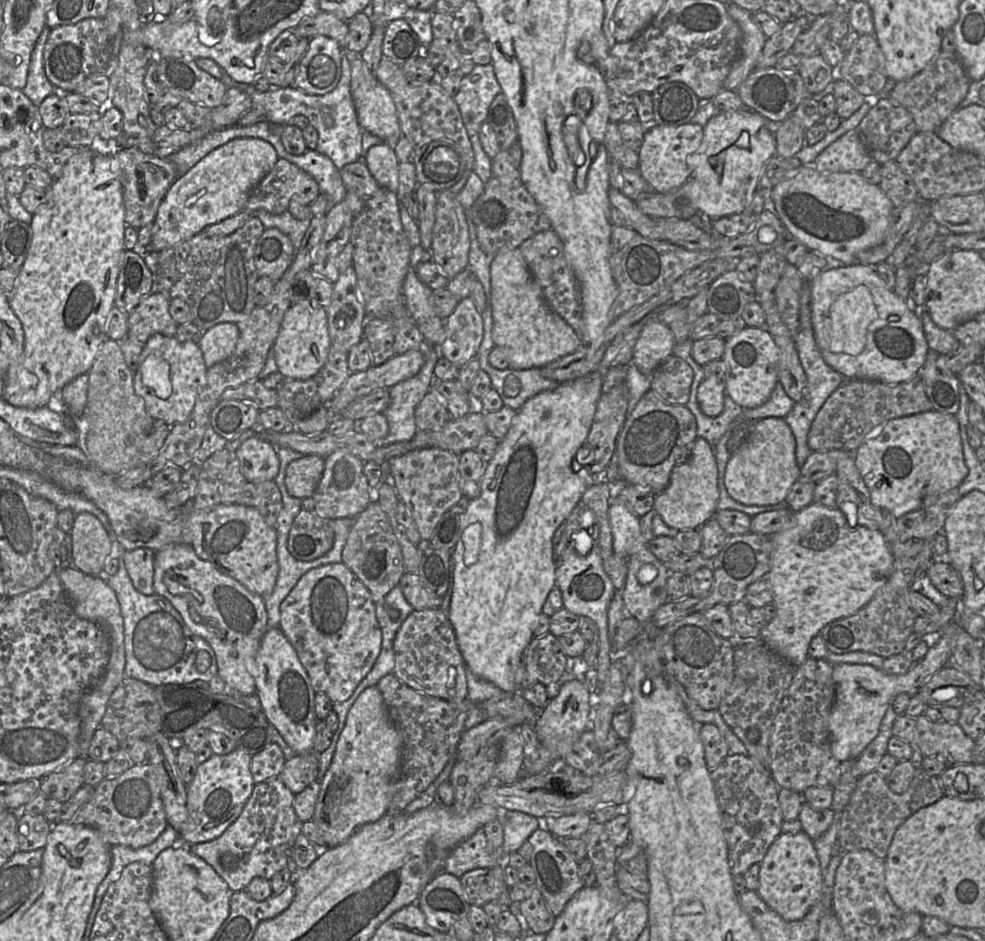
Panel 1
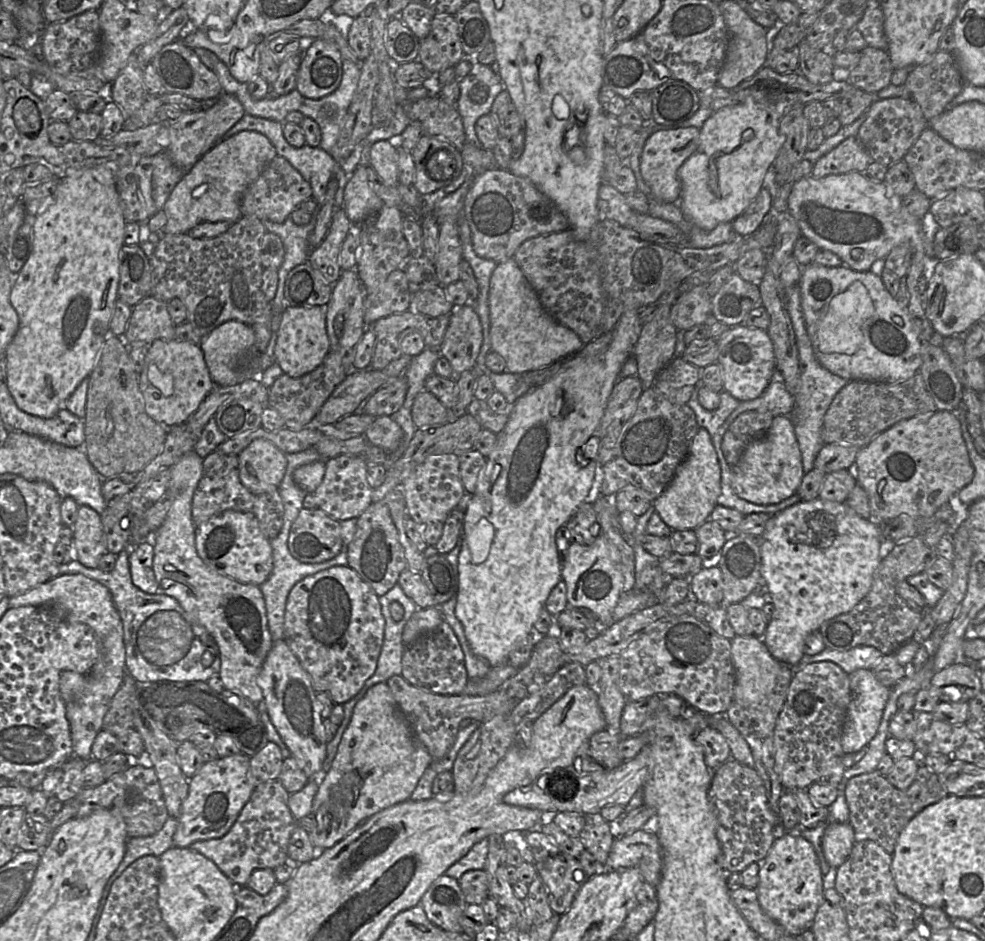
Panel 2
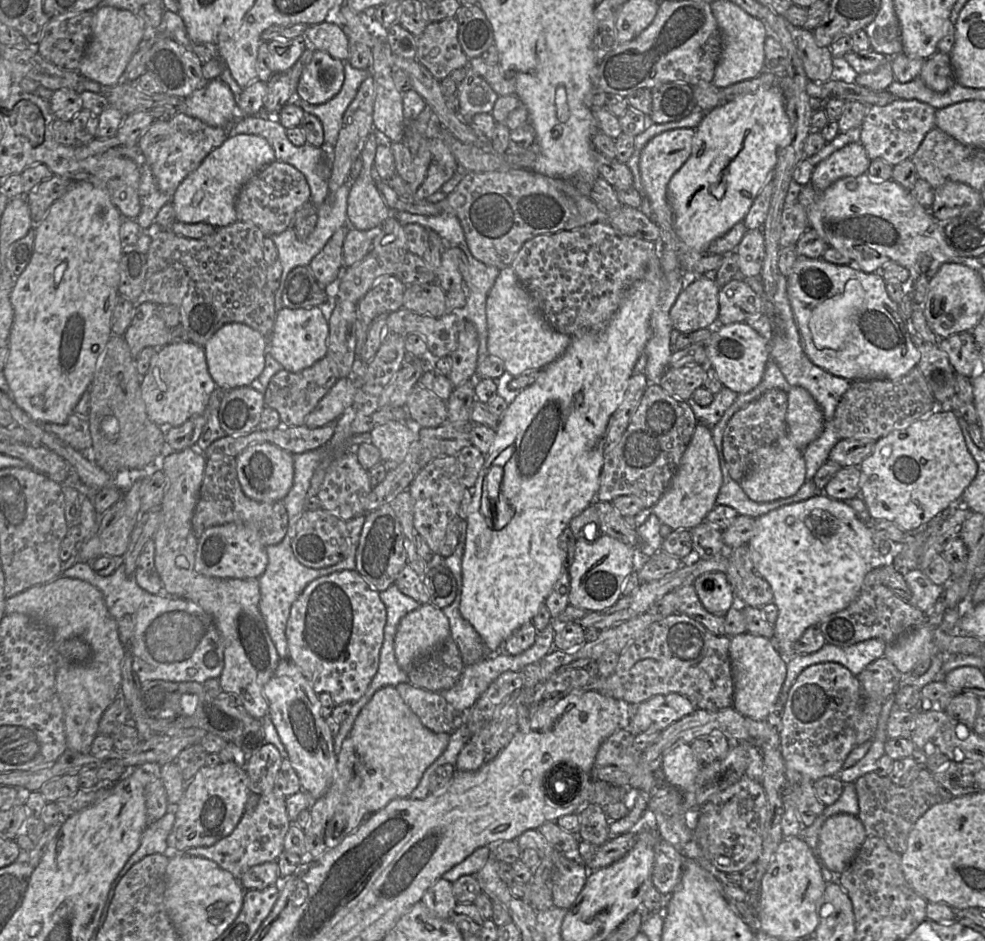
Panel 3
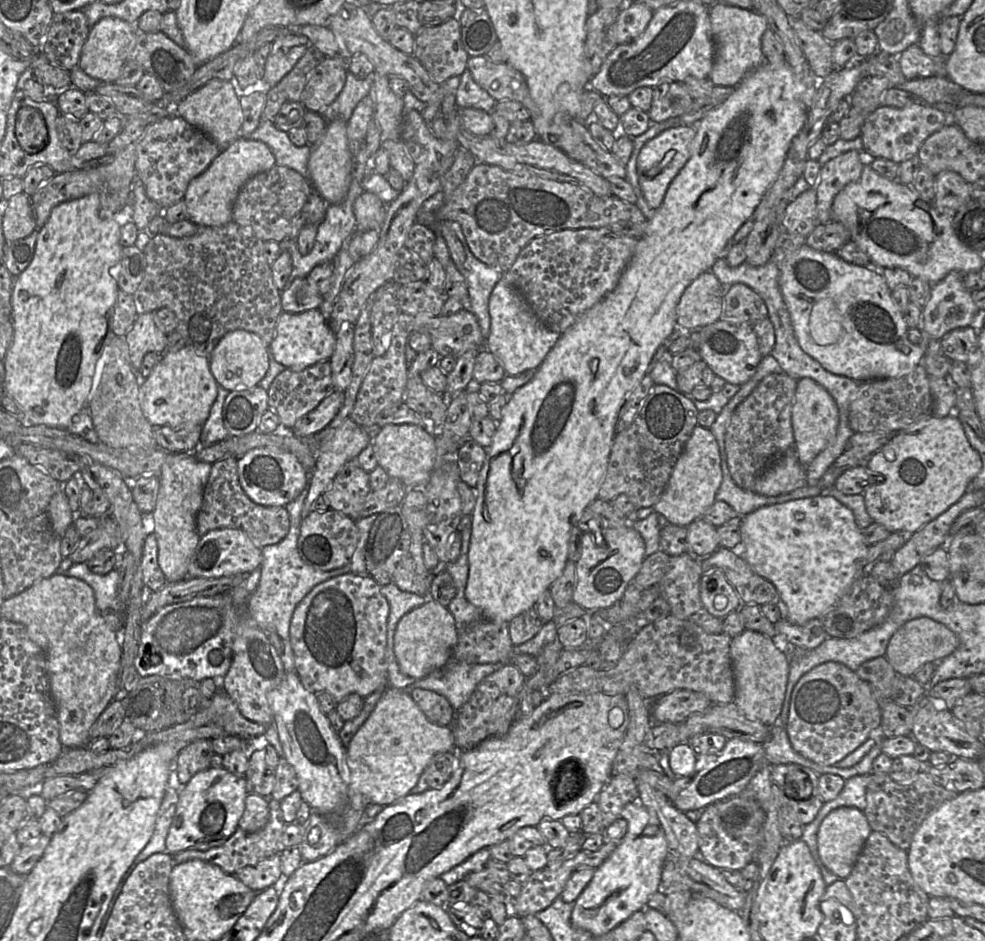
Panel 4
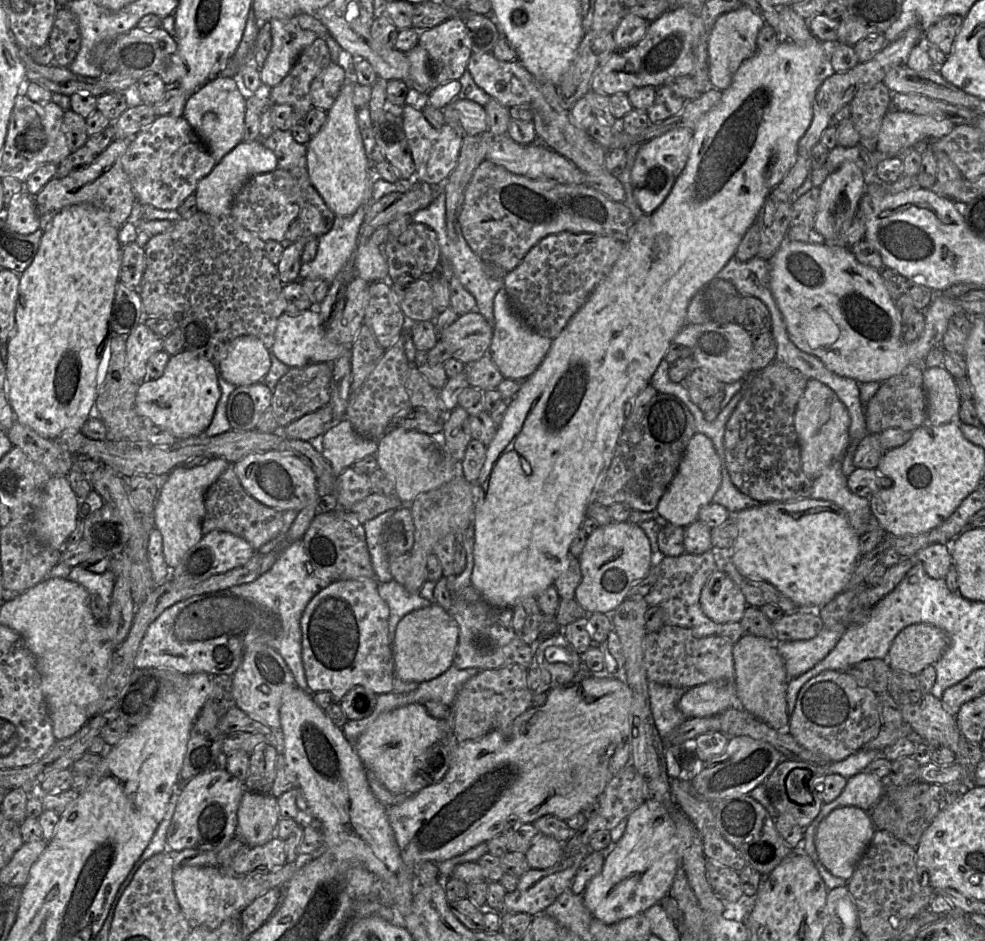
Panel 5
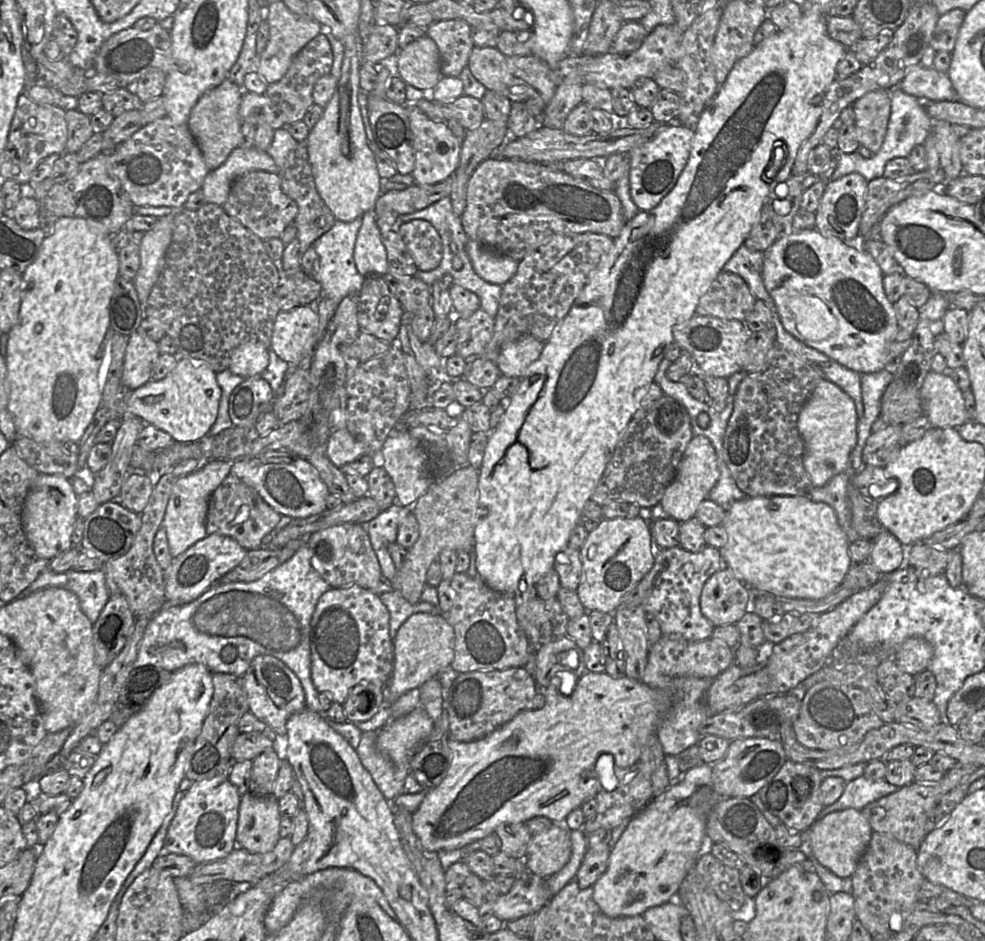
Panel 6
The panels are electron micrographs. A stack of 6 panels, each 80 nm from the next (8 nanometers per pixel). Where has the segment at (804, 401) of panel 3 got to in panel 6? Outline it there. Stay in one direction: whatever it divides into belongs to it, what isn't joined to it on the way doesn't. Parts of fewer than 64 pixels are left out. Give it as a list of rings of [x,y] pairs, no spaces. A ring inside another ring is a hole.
[[[820,380],[798,417],[798,431],[805,444],[803,464],[814,487],[824,486],[833,476],[848,469],[851,453],[857,444],[858,421],[853,399],[835,383]]]

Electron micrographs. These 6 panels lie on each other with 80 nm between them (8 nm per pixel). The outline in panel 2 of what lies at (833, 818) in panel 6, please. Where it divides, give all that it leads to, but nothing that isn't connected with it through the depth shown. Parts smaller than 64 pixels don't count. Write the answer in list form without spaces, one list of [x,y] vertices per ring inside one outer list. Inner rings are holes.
[[[848,822],[829,824],[822,837],[822,850],[828,864],[834,869],[841,866],[855,843],[854,831]]]

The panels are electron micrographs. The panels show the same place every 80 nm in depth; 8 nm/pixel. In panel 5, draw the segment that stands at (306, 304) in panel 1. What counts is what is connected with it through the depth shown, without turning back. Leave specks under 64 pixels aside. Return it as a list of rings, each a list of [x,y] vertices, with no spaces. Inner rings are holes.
[[[312,308],[299,313],[283,313],[278,318],[271,349],[282,363],[289,368],[297,368],[316,363],[332,364],[350,350],[350,345],[330,342],[326,338],[320,314],[315,308]]]

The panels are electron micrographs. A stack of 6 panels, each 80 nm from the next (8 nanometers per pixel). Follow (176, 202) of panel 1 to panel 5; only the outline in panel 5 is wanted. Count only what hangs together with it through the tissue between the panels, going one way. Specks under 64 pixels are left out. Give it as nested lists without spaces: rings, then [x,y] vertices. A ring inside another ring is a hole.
[[[260,140],[240,142],[199,181],[194,193],[198,211],[218,217],[231,215],[234,198],[245,182],[257,174],[269,173],[277,168],[277,157]]]

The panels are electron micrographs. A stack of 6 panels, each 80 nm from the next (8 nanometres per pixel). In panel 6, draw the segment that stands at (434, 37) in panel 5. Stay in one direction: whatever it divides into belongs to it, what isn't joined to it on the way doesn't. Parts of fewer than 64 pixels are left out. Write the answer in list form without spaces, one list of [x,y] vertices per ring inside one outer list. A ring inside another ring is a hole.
[[[461,19],[435,21],[426,28],[426,35],[437,44],[442,76],[459,77],[462,70],[468,66],[469,56],[474,47],[471,36],[472,27]]]

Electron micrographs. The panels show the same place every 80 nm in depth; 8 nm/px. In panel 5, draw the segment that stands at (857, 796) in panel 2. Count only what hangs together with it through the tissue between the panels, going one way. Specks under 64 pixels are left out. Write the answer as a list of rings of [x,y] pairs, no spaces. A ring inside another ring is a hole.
[[[917,779],[908,785],[885,784],[884,795],[873,806],[871,821],[876,830],[887,831],[896,839],[916,848],[934,818],[968,790],[968,786],[963,782],[934,784]]]

